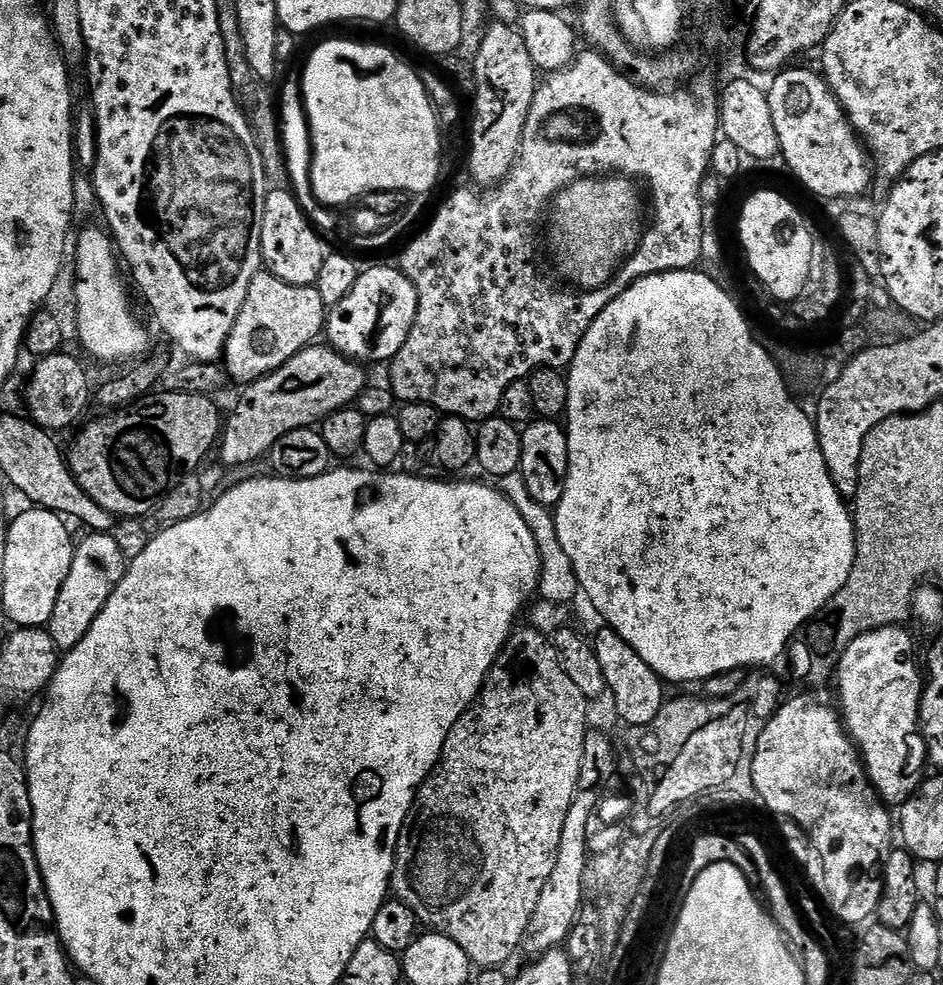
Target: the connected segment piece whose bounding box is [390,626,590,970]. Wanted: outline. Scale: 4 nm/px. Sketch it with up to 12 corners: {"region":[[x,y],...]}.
{"region":[[529,626],[454,722],[391,891],[499,969],[580,787],[590,701]]}

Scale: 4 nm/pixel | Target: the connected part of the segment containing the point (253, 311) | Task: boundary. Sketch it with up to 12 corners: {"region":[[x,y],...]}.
{"region":[[251,279],[222,364],[260,380],[321,339],[315,285]]}

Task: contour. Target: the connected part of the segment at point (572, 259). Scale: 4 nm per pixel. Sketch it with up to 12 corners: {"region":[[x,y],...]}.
{"region":[[629,177],[578,179],[551,209],[569,285],[606,286],[646,204]]}

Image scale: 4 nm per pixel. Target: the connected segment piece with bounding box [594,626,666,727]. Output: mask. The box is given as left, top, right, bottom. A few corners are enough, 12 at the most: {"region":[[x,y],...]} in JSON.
{"region":[[607,626],[594,639],[625,725],[654,722],[665,681]]}

